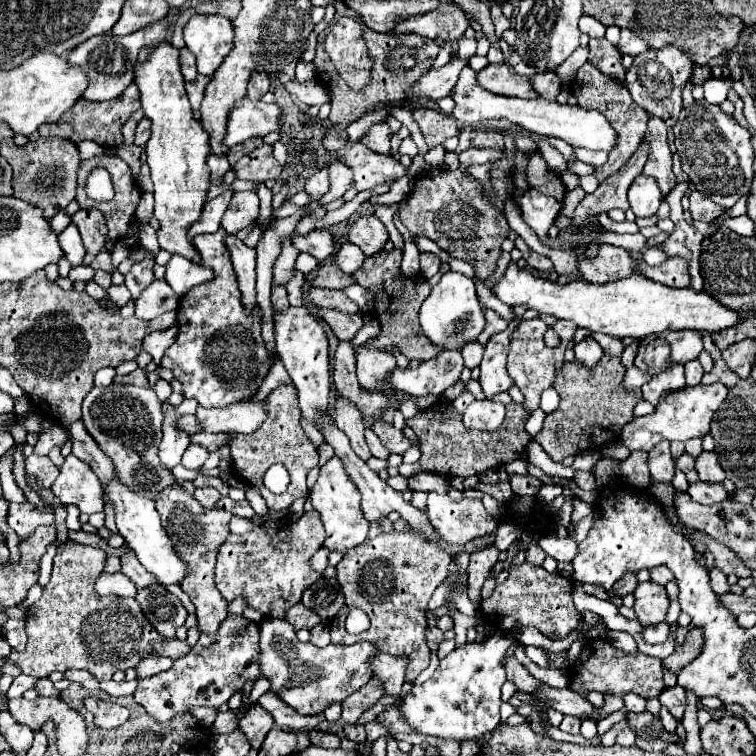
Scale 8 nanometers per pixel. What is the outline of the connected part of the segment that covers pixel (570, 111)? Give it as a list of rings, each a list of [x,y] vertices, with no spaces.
[[[465,67],[459,75],[457,85],[453,87],[453,99],[455,99],[455,109],[453,117],[459,121],[461,127],[477,127],[481,119],[507,119],[513,123],[523,125],[527,131],[539,133],[539,135],[551,135],[567,141],[569,145],[575,147],[585,147],[585,149],[601,149],[609,151],[615,145],[615,131],[609,125],[609,121],[595,109],[583,109],[579,105],[559,105],[557,101],[545,101],[545,99],[515,99],[515,97],[503,97],[495,95],[491,91],[485,91],[477,85],[475,81],[475,71],[471,67]]]

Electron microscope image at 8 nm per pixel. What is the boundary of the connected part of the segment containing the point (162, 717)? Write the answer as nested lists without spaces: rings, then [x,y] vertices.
[[[229,615],[217,633],[203,633],[191,653],[183,659],[177,659],[169,671],[141,679],[133,693],[135,703],[139,703],[159,723],[167,723],[177,713],[193,707],[219,707],[221,703],[227,703],[227,699],[241,689],[247,679],[255,681],[259,677],[257,653],[259,625],[245,621],[241,615]]]

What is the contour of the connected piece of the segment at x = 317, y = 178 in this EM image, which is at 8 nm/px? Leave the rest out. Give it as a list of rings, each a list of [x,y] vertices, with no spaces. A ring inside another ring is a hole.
[[[319,169],[311,175],[311,179],[305,183],[305,191],[311,195],[311,201],[319,201],[329,191],[329,177],[327,169]]]

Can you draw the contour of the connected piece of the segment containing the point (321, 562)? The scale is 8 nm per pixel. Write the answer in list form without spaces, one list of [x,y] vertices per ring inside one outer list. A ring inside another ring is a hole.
[[[320,548],[311,558],[311,565],[313,569],[320,575],[323,575],[328,566],[329,552],[325,548]]]

